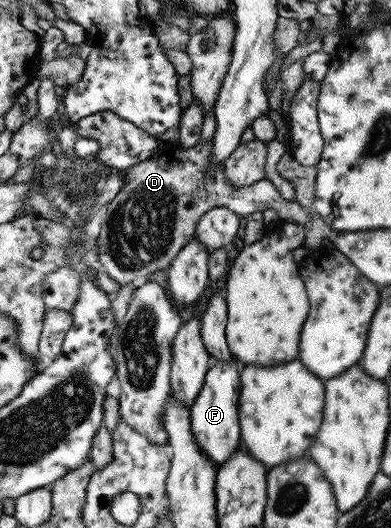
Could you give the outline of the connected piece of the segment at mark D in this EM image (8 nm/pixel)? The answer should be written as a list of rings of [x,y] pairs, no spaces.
[[[199,141],[192,148],[179,148],[173,145],[159,146],[148,159],[133,165],[125,170],[119,170],[123,175],[125,184],[116,194],[116,197],[107,203],[106,213],[100,222],[100,233],[97,237],[97,252],[102,269],[118,282],[121,287],[126,284],[141,282],[152,276],[155,271],[166,271],[177,257],[177,253],[185,247],[194,237],[197,224],[202,216],[211,209],[221,208],[234,210],[243,216],[248,216],[256,211],[273,213],[284,221],[294,224],[309,226],[307,211],[296,201],[286,201],[281,196],[277,186],[266,178],[243,188],[231,184],[225,176],[225,164],[220,164],[214,171],[213,177],[207,172],[213,161],[214,143]]]

